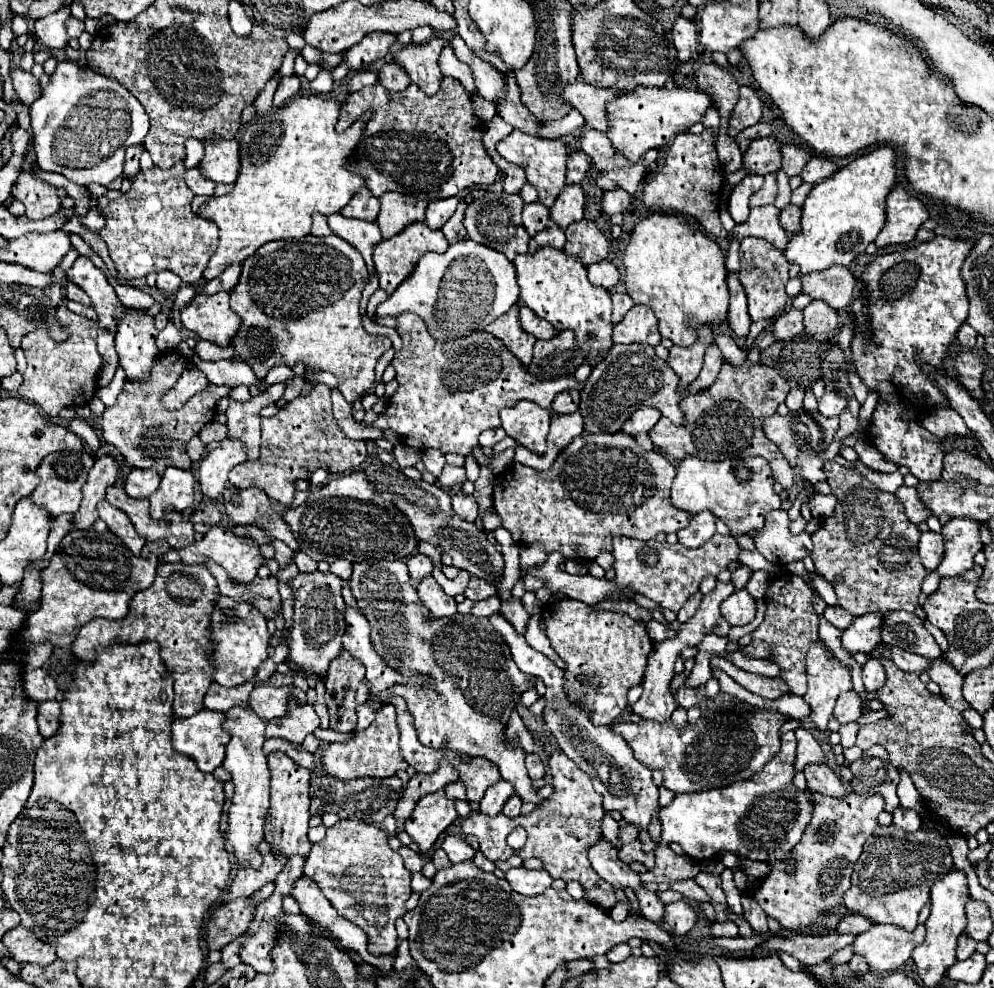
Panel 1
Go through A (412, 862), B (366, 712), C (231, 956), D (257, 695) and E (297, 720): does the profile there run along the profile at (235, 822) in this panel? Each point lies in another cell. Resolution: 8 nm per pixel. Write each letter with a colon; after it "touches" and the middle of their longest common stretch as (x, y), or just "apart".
A: apart
B: apart
C: apart
D: touches (258, 716)
E: touches (265, 730)

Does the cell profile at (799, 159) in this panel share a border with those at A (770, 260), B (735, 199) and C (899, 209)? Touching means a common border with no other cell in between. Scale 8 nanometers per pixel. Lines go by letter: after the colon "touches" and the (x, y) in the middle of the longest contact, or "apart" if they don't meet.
A: apart
B: apart
C: apart

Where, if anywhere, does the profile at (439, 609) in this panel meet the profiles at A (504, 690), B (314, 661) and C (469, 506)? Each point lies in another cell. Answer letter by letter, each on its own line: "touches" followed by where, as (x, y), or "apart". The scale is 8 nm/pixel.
A: touches (426, 608)
B: apart
C: apart

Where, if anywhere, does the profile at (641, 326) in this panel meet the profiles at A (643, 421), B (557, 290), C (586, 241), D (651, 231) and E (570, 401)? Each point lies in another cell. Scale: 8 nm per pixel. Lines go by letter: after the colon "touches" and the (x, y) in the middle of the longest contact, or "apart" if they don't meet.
A: apart
B: touches (611, 334)
C: apart
D: touches (655, 315)
E: apart

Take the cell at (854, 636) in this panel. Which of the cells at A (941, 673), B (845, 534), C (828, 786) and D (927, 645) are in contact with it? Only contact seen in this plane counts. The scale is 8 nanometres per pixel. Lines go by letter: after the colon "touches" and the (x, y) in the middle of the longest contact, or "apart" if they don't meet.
A: apart
B: touches (867, 613)
C: apart
D: touches (880, 626)

